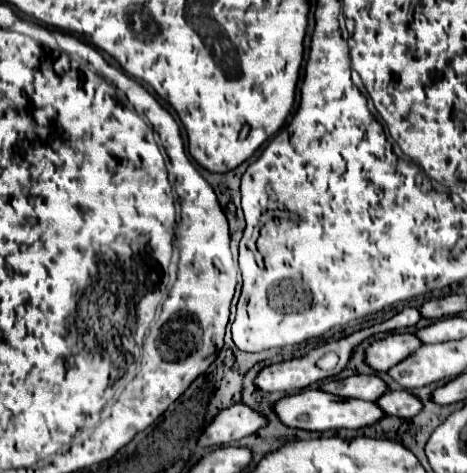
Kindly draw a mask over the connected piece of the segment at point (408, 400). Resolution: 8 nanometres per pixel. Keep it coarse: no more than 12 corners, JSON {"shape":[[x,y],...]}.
{"shape":[[406,390],[386,392],[376,404],[400,418],[412,418],[424,404]]}

